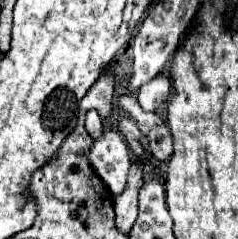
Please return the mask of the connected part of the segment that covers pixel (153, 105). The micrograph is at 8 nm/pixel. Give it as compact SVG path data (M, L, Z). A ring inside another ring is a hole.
M159 73L159 77L153 77L147 85L143 85L143 89L139 89L137 99L143 111L157 111L163 107L163 103L167 103L169 93L171 93L171 81L167 75Z

